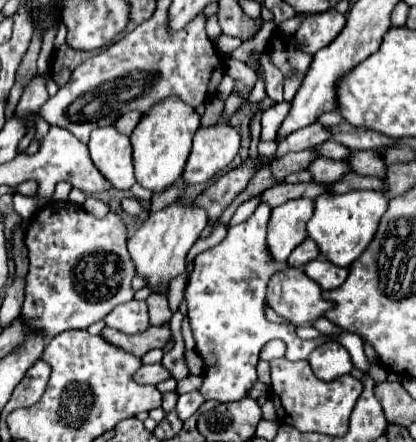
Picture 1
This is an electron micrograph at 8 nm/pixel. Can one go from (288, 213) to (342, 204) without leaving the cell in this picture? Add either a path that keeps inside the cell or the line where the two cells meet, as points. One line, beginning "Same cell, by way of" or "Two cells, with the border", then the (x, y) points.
Two cells, with the border (308, 238), (307, 224), (308, 221), (310, 221), (310, 219), (312, 218), (315, 209), (315, 200)

